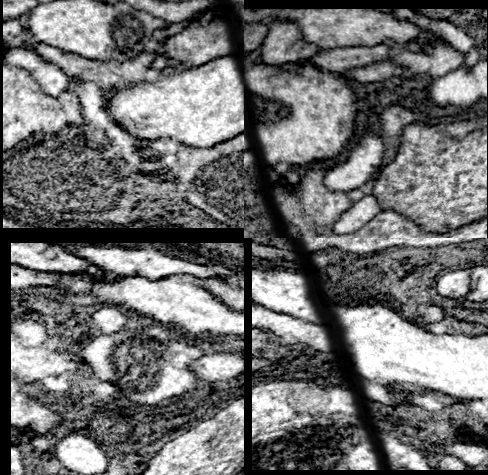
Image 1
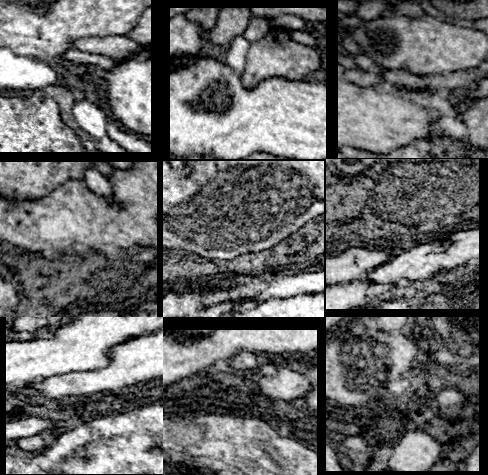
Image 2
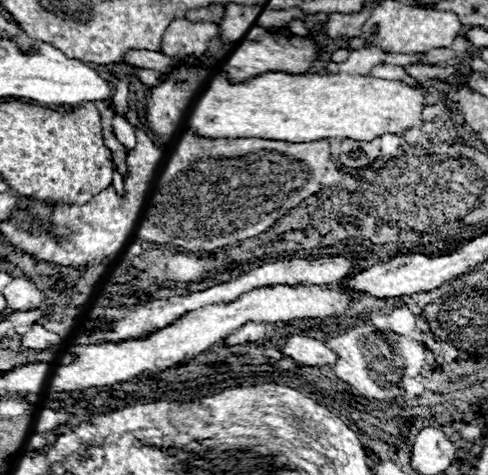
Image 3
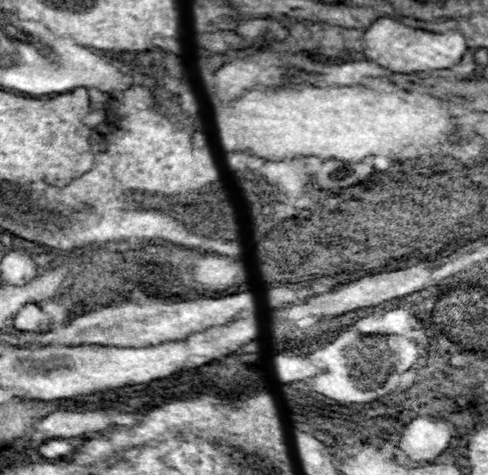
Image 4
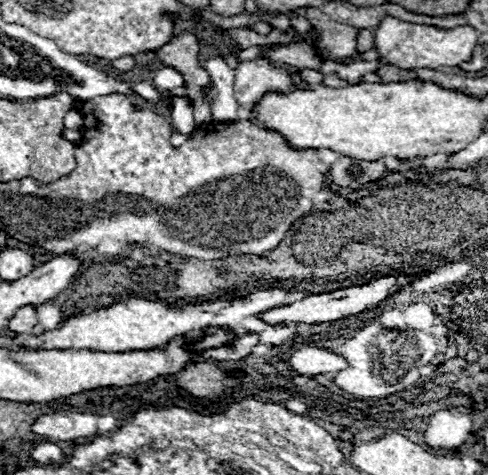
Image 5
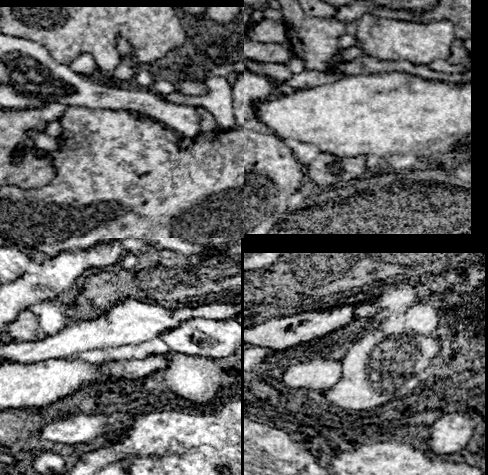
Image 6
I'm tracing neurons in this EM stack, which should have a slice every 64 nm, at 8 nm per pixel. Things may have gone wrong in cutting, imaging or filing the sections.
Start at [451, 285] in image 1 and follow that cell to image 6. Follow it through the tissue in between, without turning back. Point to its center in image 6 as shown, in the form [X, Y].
[10, 262]

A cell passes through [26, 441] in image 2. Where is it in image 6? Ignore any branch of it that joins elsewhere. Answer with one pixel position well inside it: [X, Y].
[50, 464]

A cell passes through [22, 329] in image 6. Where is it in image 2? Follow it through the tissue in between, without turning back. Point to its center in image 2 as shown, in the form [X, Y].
[26, 323]

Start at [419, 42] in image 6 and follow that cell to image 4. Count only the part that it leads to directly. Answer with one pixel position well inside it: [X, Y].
[398, 49]

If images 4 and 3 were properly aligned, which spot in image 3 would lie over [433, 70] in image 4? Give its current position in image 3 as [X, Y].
[429, 48]

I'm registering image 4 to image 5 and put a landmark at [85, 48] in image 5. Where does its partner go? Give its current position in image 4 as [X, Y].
[109, 42]

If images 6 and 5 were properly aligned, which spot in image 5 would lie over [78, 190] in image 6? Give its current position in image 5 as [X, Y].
[90, 181]

